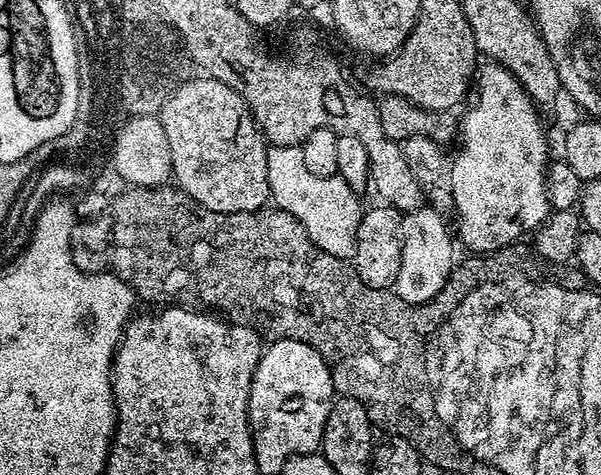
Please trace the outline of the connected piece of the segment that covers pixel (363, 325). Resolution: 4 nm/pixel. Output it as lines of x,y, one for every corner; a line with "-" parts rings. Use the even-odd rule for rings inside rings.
178,187
128,188
120,201
115,202
113,205
106,205
102,213
98,214
94,219
87,219
84,225
82,222
76,228
71,235
71,257
75,260
75,266
82,273
106,273
116,277
119,281
125,282
134,291
136,298
140,302
163,301
159,303
170,303
175,307
196,305
207,311
221,311
222,316
226,317
227,320
254,329
260,338
280,341
288,337
289,339
297,339
301,343
309,343
309,347
316,349
325,359
325,363
331,372
333,387
338,396
357,399
358,402
361,402
369,415
369,419
378,430
379,428
383,430
381,432
390,436
406,437
408,439
416,438
425,429
418,422
415,422
415,426
413,426
413,419
409,423
409,391
411,393
415,391
415,393
423,395
425,393
423,387
427,385
429,380
427,365
423,361
423,351
430,351
437,344
439,334
447,334
448,324
450,324
451,318
455,317
454,314
458,312
458,309
462,309
463,301
467,300
471,293
476,293
481,288
500,288
507,293
531,293
531,289
544,288
530,284
530,255
521,257
521,253
517,253
513,248
508,247
500,249
498,252
486,254
481,265
470,265
469,262
463,262
462,260
452,269
451,278
447,280
445,287
433,300
427,302
426,305
406,305
391,289
374,289
369,287
365,283
365,279
361,279
361,275
355,270
355,266
350,260
337,255
329,255
329,251
321,251
317,247
317,243
313,243
313,239
309,239
309,231
305,231
305,227
301,227
301,223
296,217
289,215
285,210
275,207
264,207
258,209
256,213
218,213
217,211
209,211
209,207
197,204
193,198
-
501,258
508,259
509,263
503,275
499,276
493,263
499,262

